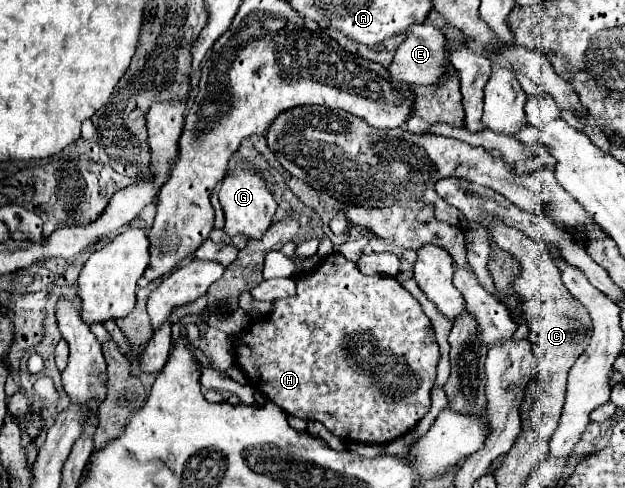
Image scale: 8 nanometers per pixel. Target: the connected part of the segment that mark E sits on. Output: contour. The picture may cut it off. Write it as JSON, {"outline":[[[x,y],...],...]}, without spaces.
{"outline":[[[430,23],[424,25],[412,25],[408,31],[404,31],[406,39],[398,45],[396,55],[392,63],[388,65],[388,71],[394,79],[404,83],[416,83],[416,85],[432,85],[432,81],[438,81],[438,77],[444,73],[444,49],[446,49],[446,37],[440,29],[432,27]]]}

